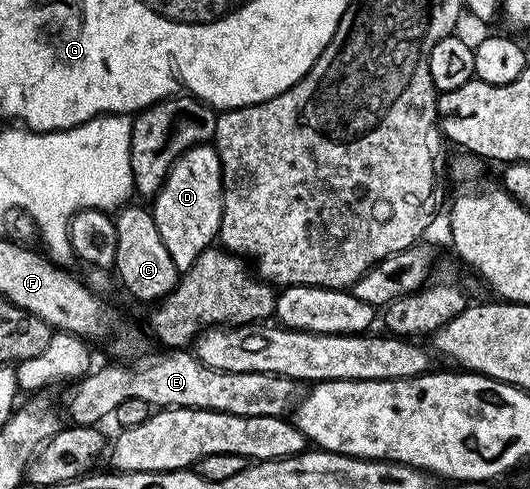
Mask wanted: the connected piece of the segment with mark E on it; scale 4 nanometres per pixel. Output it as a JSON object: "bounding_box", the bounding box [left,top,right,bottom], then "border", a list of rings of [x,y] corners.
{"bounding_box":[68,349,297,426],"border":[[[171,349],[142,360],[134,367],[108,365],[84,375],[74,386],[68,401],[69,419],[75,426],[95,426],[104,417],[109,418],[118,405],[128,399],[146,401],[156,409],[168,407],[194,407],[202,410],[226,411],[236,416],[283,416],[295,393],[297,382],[282,375],[260,373],[228,373],[213,370],[199,362],[196,355],[186,349]]]}

